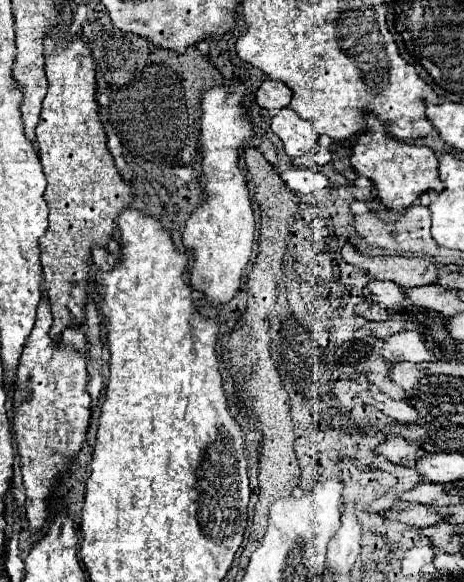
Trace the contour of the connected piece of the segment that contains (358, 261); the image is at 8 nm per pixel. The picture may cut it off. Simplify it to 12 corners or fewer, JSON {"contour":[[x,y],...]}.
{"contour":[[351,243],[341,257],[373,279],[399,287],[431,285],[433,263],[415,257],[363,257]]}

